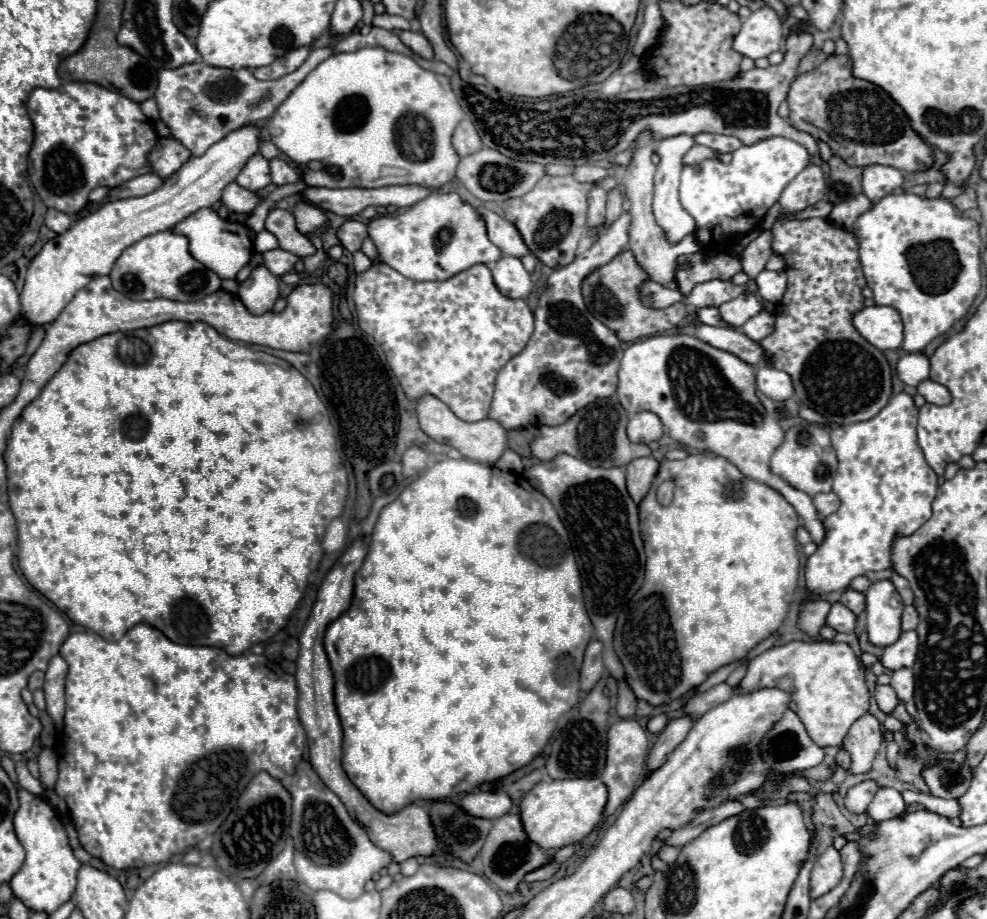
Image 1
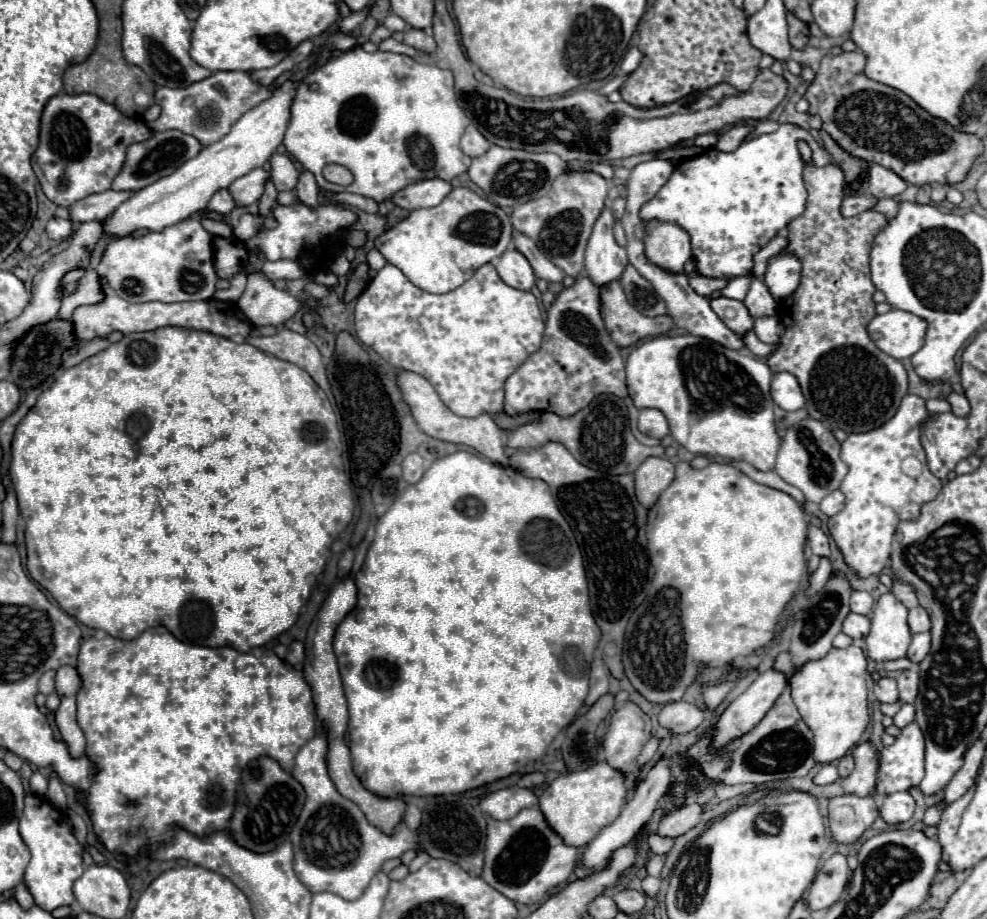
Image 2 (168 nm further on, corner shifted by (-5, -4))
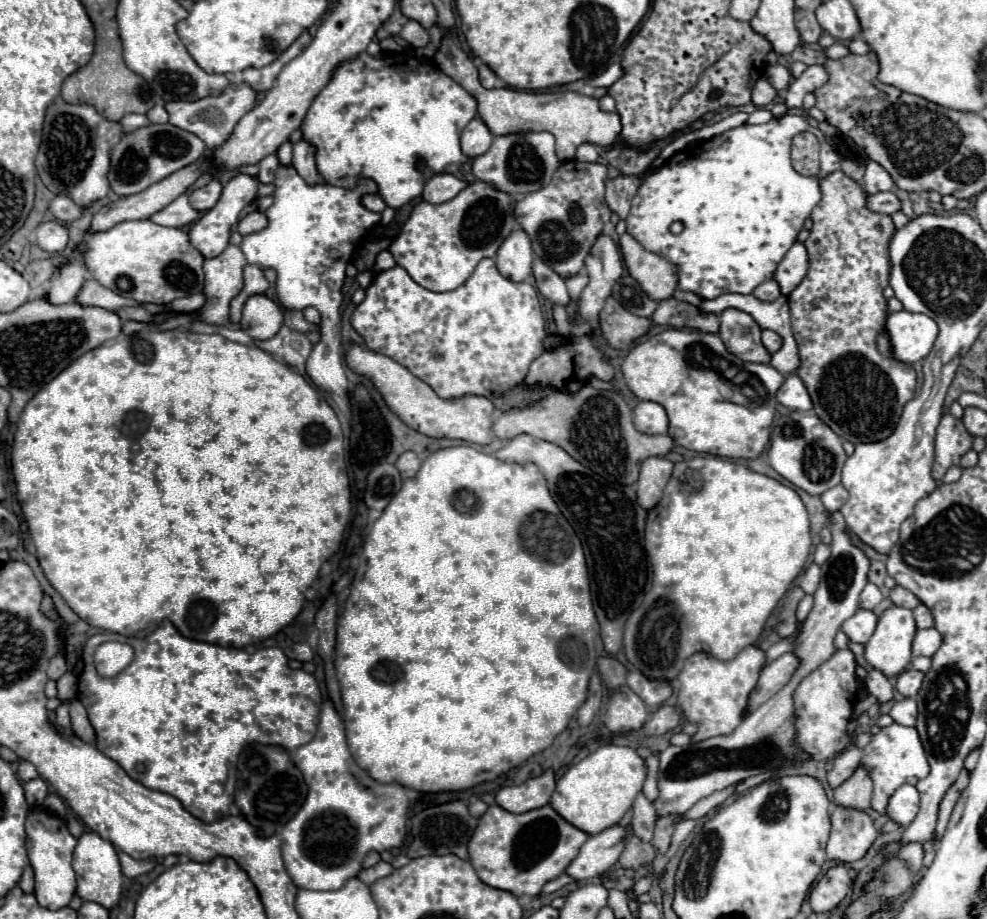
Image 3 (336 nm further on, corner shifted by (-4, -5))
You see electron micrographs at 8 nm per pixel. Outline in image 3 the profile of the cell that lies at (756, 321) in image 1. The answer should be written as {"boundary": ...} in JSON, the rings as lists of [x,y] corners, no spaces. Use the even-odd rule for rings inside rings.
{"boundary":[[[762,331],[762,343],[764,343],[764,347],[766,347],[770,353],[774,353],[774,351],[778,351],[778,349],[782,347],[782,339],[780,339],[780,335],[774,333],[774,331]]]}

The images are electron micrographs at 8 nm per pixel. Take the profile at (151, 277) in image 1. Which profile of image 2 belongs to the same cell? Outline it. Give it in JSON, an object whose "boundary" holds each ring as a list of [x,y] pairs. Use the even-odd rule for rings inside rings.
{"boundary":[[[199,212],[163,232],[149,232],[139,238],[111,240],[101,262],[107,268],[107,282],[127,302],[183,302],[209,300],[217,292],[213,268],[211,234],[201,226],[205,212]]]}

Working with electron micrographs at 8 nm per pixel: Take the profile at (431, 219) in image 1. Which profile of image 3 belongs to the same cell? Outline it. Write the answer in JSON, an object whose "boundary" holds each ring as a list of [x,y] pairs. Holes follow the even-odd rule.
{"boundary":[[[474,181],[446,203],[434,205],[420,201],[390,245],[390,253],[418,285],[430,291],[452,291],[472,275],[484,257],[494,257],[514,229],[516,221],[510,193],[502,193],[486,181]]]}

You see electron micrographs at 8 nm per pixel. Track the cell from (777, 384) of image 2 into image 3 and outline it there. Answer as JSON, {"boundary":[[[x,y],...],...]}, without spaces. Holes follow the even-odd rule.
{"boundary":[[[792,373],[786,377],[784,385],[778,389],[778,403],[782,403],[788,409],[796,411],[812,411],[810,405],[810,395],[806,393],[806,385],[802,385],[802,379]]]}

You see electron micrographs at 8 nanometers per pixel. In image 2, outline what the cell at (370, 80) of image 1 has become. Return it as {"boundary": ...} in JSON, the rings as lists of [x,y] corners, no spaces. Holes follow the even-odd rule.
{"boundary":[[[357,46],[351,52],[325,62],[297,86],[283,146],[301,162],[305,170],[315,176],[319,188],[331,192],[347,190],[327,182],[321,176],[323,166],[335,162],[349,168],[355,178],[349,186],[349,192],[383,202],[413,182],[427,178],[441,178],[451,182],[455,176],[463,174],[471,164],[471,158],[465,156],[459,148],[459,138],[467,124],[469,120],[457,104],[453,74],[449,70],[441,70],[431,64],[419,64],[403,54],[381,50],[369,54]],[[313,82],[317,84],[315,92],[309,90],[309,84]]]}

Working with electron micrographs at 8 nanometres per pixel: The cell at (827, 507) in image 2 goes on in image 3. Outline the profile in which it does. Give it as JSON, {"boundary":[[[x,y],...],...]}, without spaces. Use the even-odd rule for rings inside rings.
{"boundary":[[[836,485],[834,489],[828,489],[826,493],[822,493],[822,503],[830,513],[838,511],[846,501],[848,501],[848,493],[844,485]]]}

